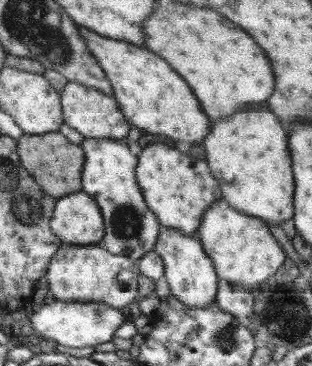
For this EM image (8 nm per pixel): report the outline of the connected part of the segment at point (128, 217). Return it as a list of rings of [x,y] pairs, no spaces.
[[[85,137],[81,146],[86,154],[86,166],[82,172],[82,191],[95,196],[95,200],[103,204],[103,212],[107,212],[107,240],[103,240],[102,246],[111,253],[138,262],[143,255],[154,250],[161,234],[161,222],[147,208],[141,187],[138,180],[135,180],[137,156],[133,156],[129,148],[117,140]]]

